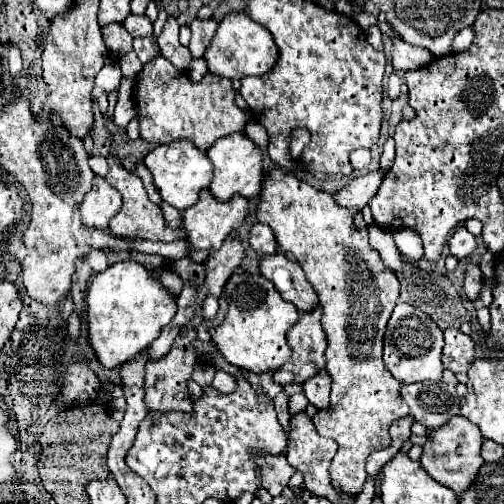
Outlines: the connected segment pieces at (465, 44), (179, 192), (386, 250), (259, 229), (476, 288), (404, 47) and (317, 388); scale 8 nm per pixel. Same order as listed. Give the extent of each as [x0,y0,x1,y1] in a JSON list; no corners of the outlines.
[[453,28,473,52],[145,140,213,210],[367,222,404,274],[249,224,277,256],[465,264,483,302],[393,38,433,70],[305,372,331,410]]

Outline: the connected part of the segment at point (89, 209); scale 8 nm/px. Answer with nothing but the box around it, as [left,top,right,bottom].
[81,176,121,230]

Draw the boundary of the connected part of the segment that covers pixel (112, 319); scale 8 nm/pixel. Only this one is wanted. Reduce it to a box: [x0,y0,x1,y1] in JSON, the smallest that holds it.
[87,260,177,368]

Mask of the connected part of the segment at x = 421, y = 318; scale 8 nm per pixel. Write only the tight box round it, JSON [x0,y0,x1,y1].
[383,302,445,384]

